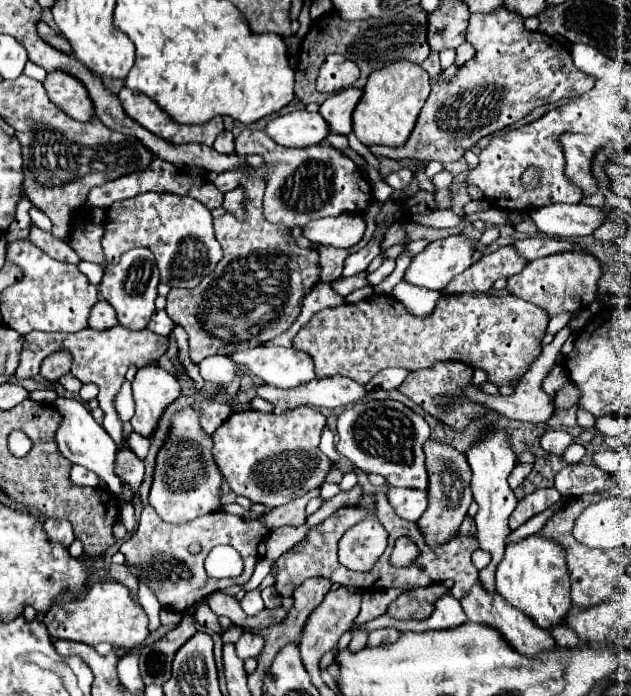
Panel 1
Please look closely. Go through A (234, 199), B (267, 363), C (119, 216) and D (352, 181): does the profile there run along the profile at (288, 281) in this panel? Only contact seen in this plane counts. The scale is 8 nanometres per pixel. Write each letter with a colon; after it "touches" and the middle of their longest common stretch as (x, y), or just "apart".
A: touches (243, 205)
B: touches (248, 348)
C: touches (216, 263)
D: touches (261, 201)

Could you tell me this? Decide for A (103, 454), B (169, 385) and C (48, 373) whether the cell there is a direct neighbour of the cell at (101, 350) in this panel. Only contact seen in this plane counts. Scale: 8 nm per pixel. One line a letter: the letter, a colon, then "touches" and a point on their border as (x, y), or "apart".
A: touches (110, 436)
B: touches (146, 364)
C: touches (54, 353)

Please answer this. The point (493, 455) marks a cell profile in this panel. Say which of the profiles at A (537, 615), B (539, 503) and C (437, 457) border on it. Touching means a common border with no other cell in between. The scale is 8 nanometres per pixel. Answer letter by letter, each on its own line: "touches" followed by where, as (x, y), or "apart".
A: touches (496, 567)
B: touches (509, 516)
C: touches (471, 476)

